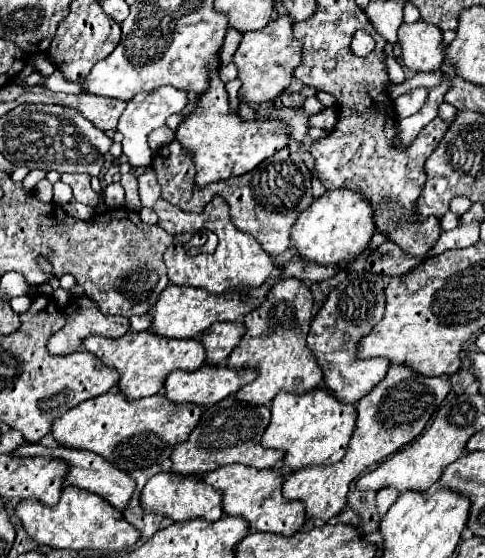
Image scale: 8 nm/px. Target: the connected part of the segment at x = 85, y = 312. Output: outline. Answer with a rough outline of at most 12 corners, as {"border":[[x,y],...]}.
{"border":[[73,296],[67,324],[49,338],[51,354],[77,352],[87,336],[119,338],[129,318],[105,316]]}

